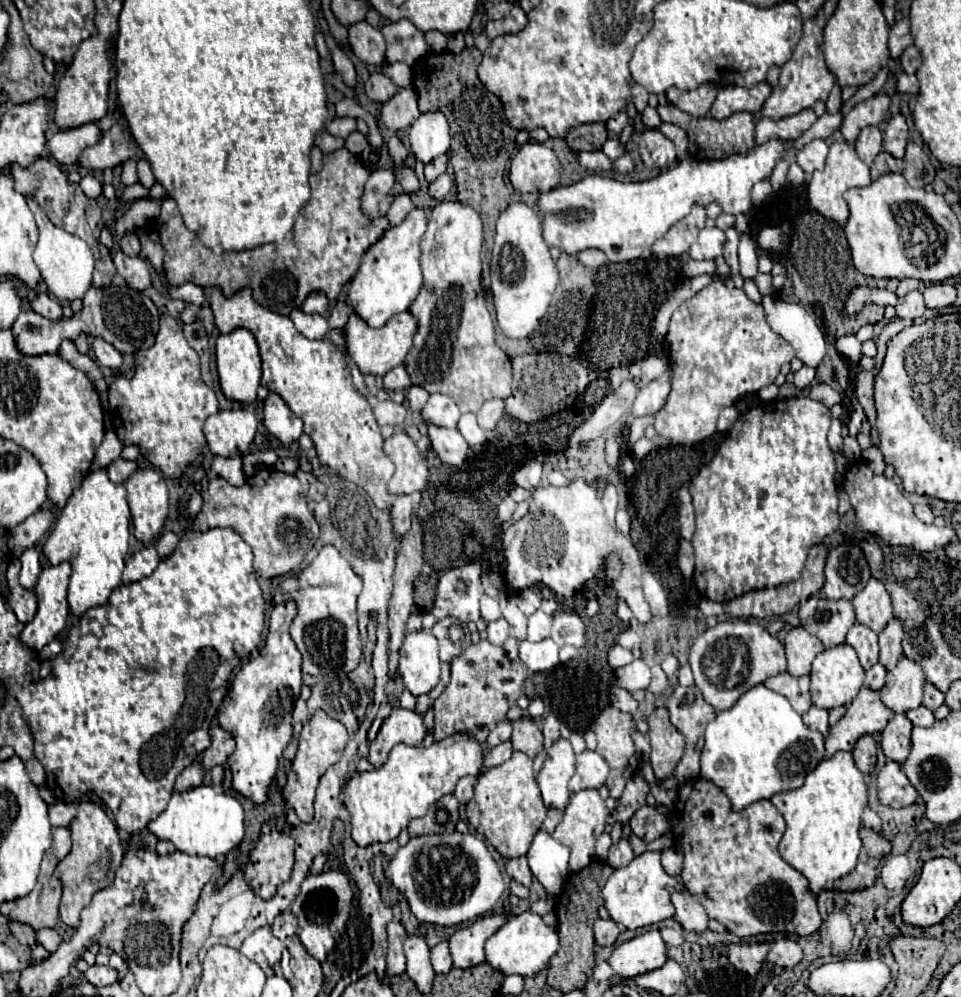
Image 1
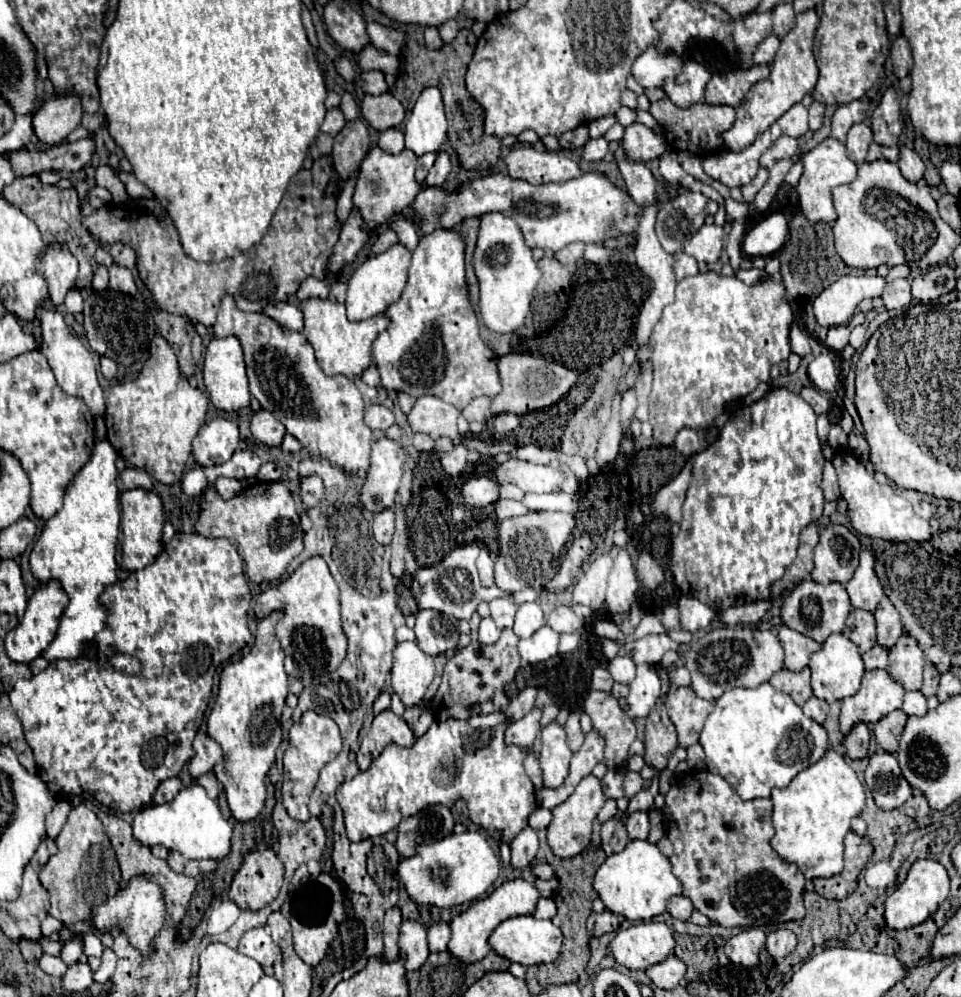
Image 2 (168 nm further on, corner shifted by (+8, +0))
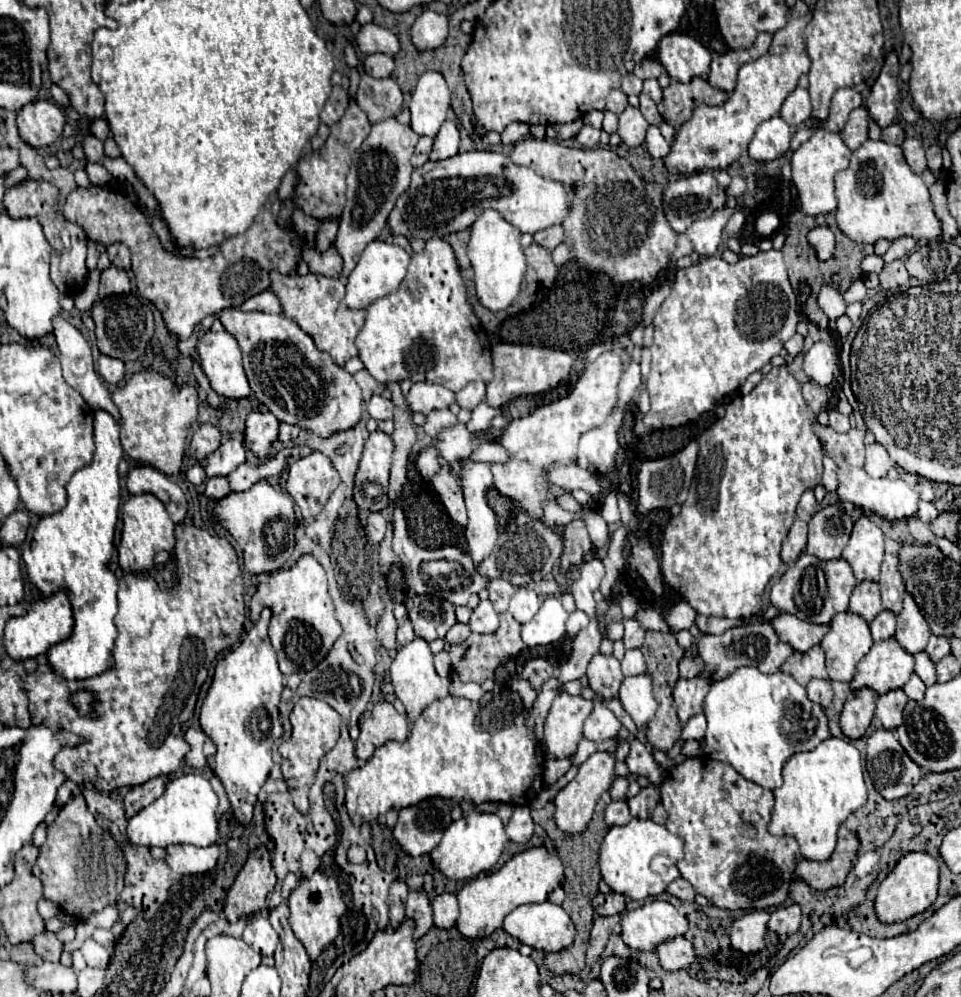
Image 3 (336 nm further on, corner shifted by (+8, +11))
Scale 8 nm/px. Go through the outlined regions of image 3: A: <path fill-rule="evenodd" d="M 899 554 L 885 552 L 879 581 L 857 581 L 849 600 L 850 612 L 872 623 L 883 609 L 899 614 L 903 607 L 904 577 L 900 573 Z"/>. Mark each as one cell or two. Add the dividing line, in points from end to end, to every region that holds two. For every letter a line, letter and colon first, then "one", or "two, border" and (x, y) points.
A: two, border (879, 581), (880, 600), (883, 608)

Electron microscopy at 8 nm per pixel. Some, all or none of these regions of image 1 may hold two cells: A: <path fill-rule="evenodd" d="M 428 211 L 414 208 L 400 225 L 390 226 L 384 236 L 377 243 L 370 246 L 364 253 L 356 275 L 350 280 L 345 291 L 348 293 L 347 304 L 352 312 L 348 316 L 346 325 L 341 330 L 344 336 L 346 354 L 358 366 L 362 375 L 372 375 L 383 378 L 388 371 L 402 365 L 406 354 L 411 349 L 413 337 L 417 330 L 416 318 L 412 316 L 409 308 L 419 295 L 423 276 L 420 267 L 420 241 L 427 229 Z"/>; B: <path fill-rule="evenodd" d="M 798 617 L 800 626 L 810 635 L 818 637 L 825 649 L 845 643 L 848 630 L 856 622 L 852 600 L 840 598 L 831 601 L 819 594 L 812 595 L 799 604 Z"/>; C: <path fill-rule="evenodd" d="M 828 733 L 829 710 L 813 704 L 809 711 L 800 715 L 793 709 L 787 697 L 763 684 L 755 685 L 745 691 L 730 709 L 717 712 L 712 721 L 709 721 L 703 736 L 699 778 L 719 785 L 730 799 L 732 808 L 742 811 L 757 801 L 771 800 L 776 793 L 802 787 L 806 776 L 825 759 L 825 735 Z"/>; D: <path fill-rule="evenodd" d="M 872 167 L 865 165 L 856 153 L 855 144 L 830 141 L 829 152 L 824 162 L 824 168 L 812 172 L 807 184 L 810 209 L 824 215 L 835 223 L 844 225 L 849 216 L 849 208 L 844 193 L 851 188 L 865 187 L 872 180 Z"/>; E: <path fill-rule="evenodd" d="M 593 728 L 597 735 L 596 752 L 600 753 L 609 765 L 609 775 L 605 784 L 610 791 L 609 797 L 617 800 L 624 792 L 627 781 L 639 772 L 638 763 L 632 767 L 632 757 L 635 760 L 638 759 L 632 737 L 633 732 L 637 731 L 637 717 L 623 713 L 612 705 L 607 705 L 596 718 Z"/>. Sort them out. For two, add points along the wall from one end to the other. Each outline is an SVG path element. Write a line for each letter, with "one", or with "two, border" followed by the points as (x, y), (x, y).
A: two, border (408, 310), (393, 314), (382, 325), (376, 327), (371, 326), (352, 311)
B: one
C: two, border (801, 715), (803, 722), (807, 726), (824, 735)
D: one
E: one

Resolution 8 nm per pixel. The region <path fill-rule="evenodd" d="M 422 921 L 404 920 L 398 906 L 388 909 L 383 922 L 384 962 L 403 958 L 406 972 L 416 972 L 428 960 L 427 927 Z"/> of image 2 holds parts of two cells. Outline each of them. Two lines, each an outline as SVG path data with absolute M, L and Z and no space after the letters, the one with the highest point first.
M398 906L388 909L383 922L383 955L384 962L393 963L399 958L398 939L403 916Z
M403 920L400 926L398 948L406 972L416 972L428 960L427 927L422 921Z

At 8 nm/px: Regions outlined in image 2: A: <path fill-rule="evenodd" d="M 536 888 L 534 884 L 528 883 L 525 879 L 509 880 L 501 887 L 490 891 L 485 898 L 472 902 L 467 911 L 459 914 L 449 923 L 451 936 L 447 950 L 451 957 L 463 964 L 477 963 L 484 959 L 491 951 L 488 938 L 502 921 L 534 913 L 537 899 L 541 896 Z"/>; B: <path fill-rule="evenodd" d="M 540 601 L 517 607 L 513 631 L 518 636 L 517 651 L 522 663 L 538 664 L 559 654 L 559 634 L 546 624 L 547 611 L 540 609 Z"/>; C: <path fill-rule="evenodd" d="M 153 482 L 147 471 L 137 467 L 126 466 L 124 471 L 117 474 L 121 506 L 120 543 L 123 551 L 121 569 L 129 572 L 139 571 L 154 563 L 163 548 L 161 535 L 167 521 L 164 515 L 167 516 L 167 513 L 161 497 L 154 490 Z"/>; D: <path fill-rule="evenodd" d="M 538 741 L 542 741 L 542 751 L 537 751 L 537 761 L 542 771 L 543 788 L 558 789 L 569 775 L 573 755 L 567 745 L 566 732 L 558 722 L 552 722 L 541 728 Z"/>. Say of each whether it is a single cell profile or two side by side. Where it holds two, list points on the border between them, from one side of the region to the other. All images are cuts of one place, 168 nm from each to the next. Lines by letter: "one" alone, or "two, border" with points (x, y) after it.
A: one
B: two, border (545, 624), (530, 636), (519, 640)
C: two, border (119, 490), (135, 486), (153, 490)
D: one

